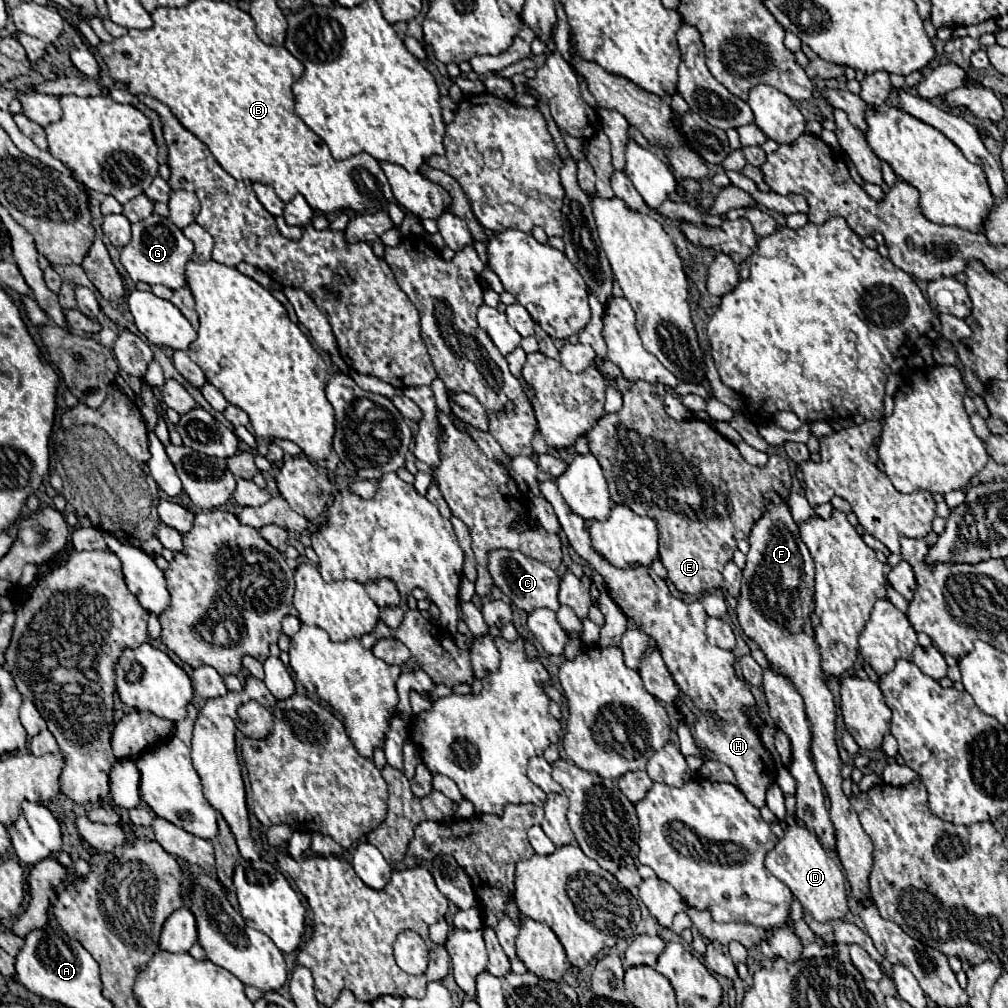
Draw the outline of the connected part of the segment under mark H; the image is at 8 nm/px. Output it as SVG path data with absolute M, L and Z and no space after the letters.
M545 479L539 483L541 495L553 505L559 523L571 543L571 547L587 559L593 569L605 579L607 591L611 599L619 605L619 609L637 621L641 631L651 635L657 641L657 647L663 655L663 661L667 665L667 671L675 685L679 687L679 697L675 701L675 707L681 715L681 721L689 725L691 735L701 749L703 759L719 761L727 767L731 767L737 787L743 791L743 795L755 805L765 805L765 791L769 785L775 783L777 767L771 753L765 749L757 727L751 723L747 707L757 709L757 701L753 693L749 691L749 685L741 681L733 671L733 653L713 647L705 639L705 621L707 613L699 601L685 603L681 599L675 599L665 581L653 575L649 567L629 567L629 569L617 569L613 567L603 555L599 555L593 545L589 531L585 527L585 521L581 517L573 517L569 509L565 509L565 501L561 501L561 493L553 479Z

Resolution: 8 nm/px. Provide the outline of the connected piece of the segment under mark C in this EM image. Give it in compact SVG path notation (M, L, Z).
M499 549L489 553L489 571L493 575L495 585L515 603L517 609L523 609L527 613L547 607L557 611L559 609L559 601L557 601L557 593L559 593L559 583L561 577L545 563L531 559L527 555L523 555L521 551L509 551L509 549Z

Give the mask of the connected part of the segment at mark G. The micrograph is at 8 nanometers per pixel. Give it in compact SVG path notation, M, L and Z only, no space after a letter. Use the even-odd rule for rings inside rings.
M153 213L151 217L133 223L133 237L131 243L121 251L121 263L135 283L137 281L145 281L149 285L161 283L175 291L187 285L185 265L189 263L191 255L193 255L193 243L183 235L183 231L171 219Z

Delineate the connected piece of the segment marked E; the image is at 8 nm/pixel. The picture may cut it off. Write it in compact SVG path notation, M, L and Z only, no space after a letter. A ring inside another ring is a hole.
M631 381L631 387L629 391L623 395L623 409L617 411L617 413L607 413L603 415L595 427L591 427L587 431L587 441L589 441L589 451L595 455L595 459L599 461L599 465L603 467L603 473L605 473L605 479L609 483L609 493L611 493L611 499L617 503L617 505L627 505L631 511L635 511L637 515L641 517L651 517L655 523L657 523L657 529L659 529L659 559L661 563L665 565L665 569L669 571L669 579L673 581L673 585L681 591L681 593L715 593L721 589L723 585L723 567L727 561L733 559L733 553L735 553L735 545L739 539L747 539L749 533L751 533L751 527L753 523L761 517L763 513L763 507L765 507L765 499L763 499L763 493L765 491L777 491L781 493L783 497L789 497L789 489L791 489L791 473L789 473L789 465L787 461L781 457L781 455L769 455L769 463L765 467L753 467L749 465L741 453L737 451L737 447L727 441L725 437L721 437L709 423L701 421L701 419L689 419L689 421L675 421L671 419L667 413L665 413L665 405L663 405L663 399L665 399L665 385L651 385L651 383L645 383L645 381Z

